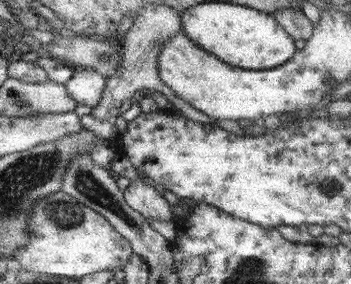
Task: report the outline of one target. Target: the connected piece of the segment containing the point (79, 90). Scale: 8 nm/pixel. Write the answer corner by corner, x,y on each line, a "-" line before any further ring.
77,69
77,73
65,86
68,87
68,94
78,104
94,109
105,95
107,77
93,70

